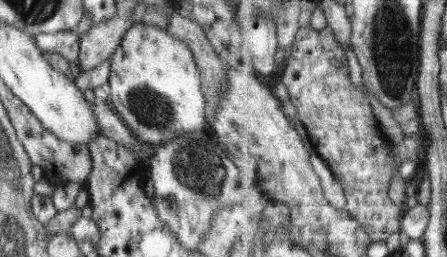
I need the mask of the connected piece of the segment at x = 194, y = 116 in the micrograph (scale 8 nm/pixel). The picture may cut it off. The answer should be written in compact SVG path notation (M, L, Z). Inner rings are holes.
M133 23L111 57L108 79L111 109L144 146L151 148L167 144L175 140L175 137L188 136L194 131L205 130L206 126L210 125L206 117L205 96L200 81L201 74L195 58L183 40L173 37L159 25Z

